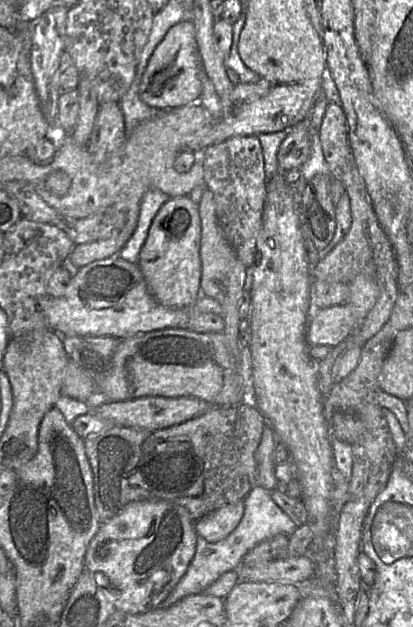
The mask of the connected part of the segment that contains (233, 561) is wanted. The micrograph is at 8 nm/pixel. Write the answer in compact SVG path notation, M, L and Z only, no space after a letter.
M260 486L252 487L242 502L244 506L243 515L236 527L224 538L209 542L199 535L195 536L194 552L186 571L165 600L159 605L159 608L168 608L186 596L203 593L203 591L223 573L235 570L244 554L256 544L277 534L286 534L289 536L297 527L284 511L272 501L269 491Z

